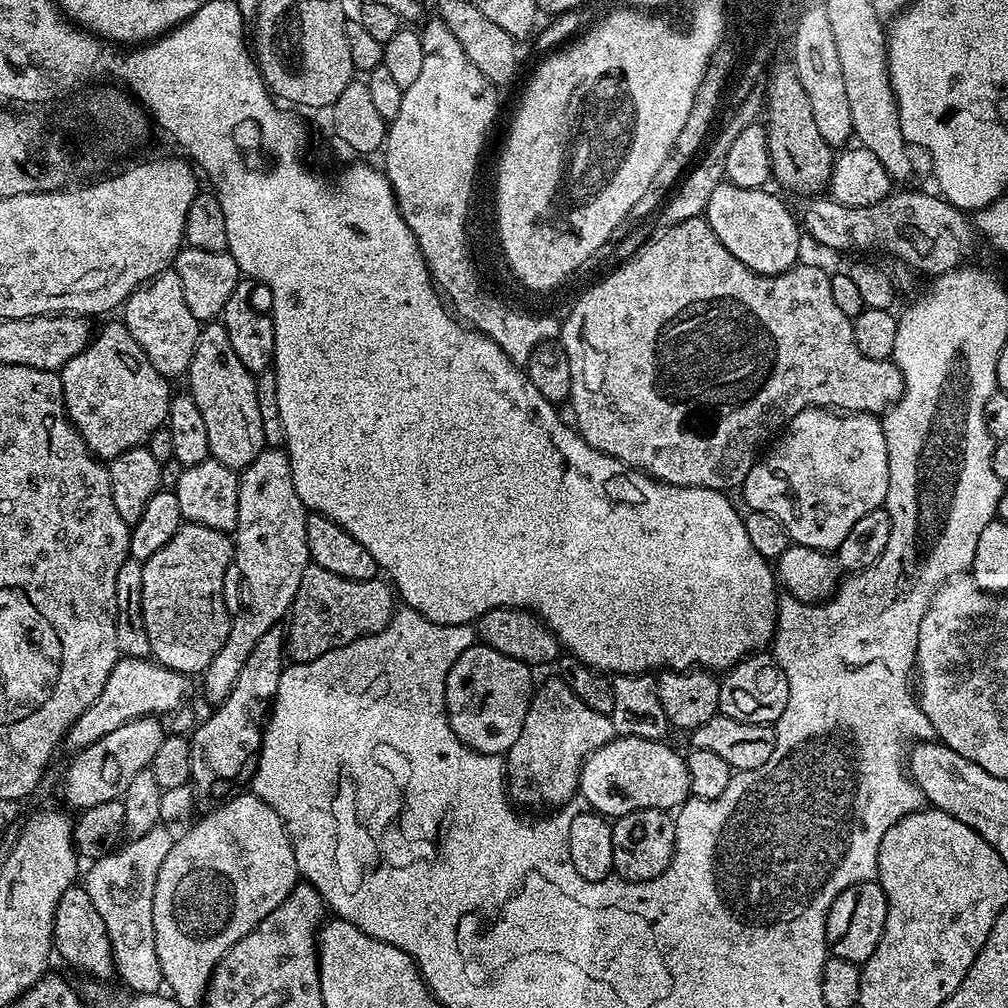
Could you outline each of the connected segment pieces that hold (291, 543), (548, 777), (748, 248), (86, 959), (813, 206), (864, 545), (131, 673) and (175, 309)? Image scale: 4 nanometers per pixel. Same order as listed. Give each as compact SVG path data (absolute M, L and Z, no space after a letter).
M265 447L258 458L254 458L254 462L239 473L239 477L234 568L240 571L248 587L248 609L241 616L231 617L222 650L214 654L214 662L210 662L202 674L204 696L212 706L221 704L228 697L258 638L289 615L298 594L298 582L302 582L302 570L310 566L306 542L306 522L310 513L302 498L298 498L298 490L294 490L287 451Z
M558 678L548 680L537 687L532 694L532 701L526 710L526 722L522 722L522 734L518 734L518 742L510 746L504 761L506 777L506 795L513 805L524 808L544 808L540 810L555 810L561 808L577 795L580 787L580 771L584 759L596 748L606 746L606 742L617 737L611 716L598 714L598 710L590 710L586 702L574 698L570 686Z
M721 182L710 194L703 215L710 230L750 270L763 276L777 276L793 268L801 259L802 228L797 217L775 196L764 188L747 188Z
M82 886L68 888L62 898L58 898L58 908L54 910L54 930L52 931L52 946L55 955L61 956L72 968L77 968L88 978L100 982L108 982L114 976L112 946L106 924L102 922L93 899Z
M893 191L882 202L862 206L861 208L847 208L831 198L812 198L807 201L804 213L799 213L798 220L803 231L808 232L824 248L833 248L836 252L852 252L855 248L881 248L892 256L897 256L904 264L917 268L920 272L932 272L933 277L941 276L965 263L964 255L972 248L974 224L968 220L961 209L956 208L939 195L931 196L928 192L899 192Z
M881 506L870 510L866 518L858 518L858 522L850 529L850 534L842 538L834 554L819 552L801 544L792 544L774 564L774 571L783 591L785 588L788 591L785 593L791 599L800 600L803 604L815 604L829 599L835 593L841 577L845 574L861 572L863 568L869 568L879 558L882 550L886 550L886 542L890 542L891 529L892 523L888 517L888 510Z
M125 656L117 660L114 670L110 670L110 678L106 678L106 686L102 686L102 694L98 694L96 701L72 723L64 736L63 747L75 754L126 722L143 716L164 718L183 702L188 692L187 683L189 681L181 673L171 672L151 658L139 660Z
M176 271L160 272L148 283L135 288L123 303L123 312L122 323L134 334L134 342L142 346L146 358L150 358L150 366L163 376L183 377L194 358L202 321L190 314L186 293L182 291L182 278L178 278Z

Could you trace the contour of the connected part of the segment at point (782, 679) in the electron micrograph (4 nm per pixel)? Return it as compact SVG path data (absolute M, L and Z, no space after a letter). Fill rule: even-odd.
M761 650L737 660L723 673L720 680L719 715L729 716L743 724L775 725L776 720L782 718L782 710L786 710L789 698L790 686L786 682L786 674L771 654Z

